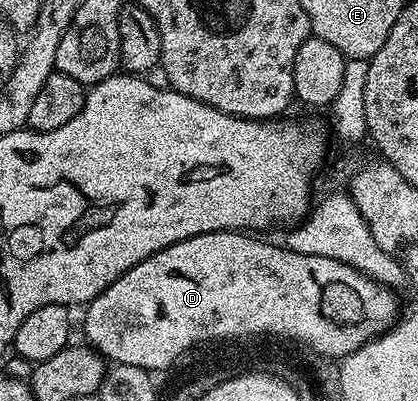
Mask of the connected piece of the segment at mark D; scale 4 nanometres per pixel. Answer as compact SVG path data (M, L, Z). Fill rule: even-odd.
M245 231L204 233L203 235L195 235L191 239L183 239L147 259L143 259L143 263L131 267L131 271L127 271L122 277L115 279L115 283L111 283L111 287L107 287L107 291L103 291L94 301L90 301L88 305L84 306L86 337L84 337L84 340L110 362L156 371L160 365L165 365L166 359L171 359L175 355L175 351L182 349L183 343L197 341L198 335L216 335L217 333L232 332L235 329L248 329L251 323L262 323L267 327L279 327L283 331L295 335L307 335L307 340L314 341L317 344L317 349L326 349L326 351L344 351L344 349L354 348L369 333L378 331L387 333L397 324L399 320L397 297L393 294L396 292L390 286L381 284L374 277L368 277L360 269L356 269L334 257L324 257L314 253L303 255L299 251L291 251L284 244L272 245L271 242L260 241L257 237L260 236L250 235Z

